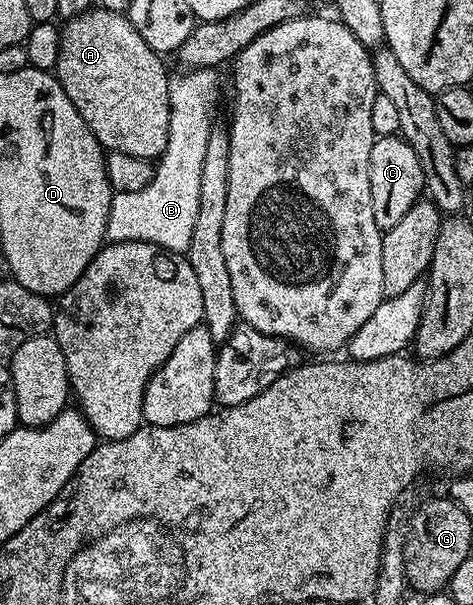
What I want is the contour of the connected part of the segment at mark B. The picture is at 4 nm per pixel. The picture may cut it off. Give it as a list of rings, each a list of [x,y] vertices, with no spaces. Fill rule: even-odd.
[[[188,69],[183,74],[171,78],[169,88],[169,140],[165,144],[163,157],[158,159],[155,175],[141,192],[112,193],[107,217],[108,243],[112,242],[152,242],[163,250],[186,252],[193,236],[193,223],[197,221],[197,203],[201,193],[201,167],[205,161],[205,144],[209,144],[209,132],[213,128],[211,109],[215,106],[215,85],[219,78],[214,69]]]

